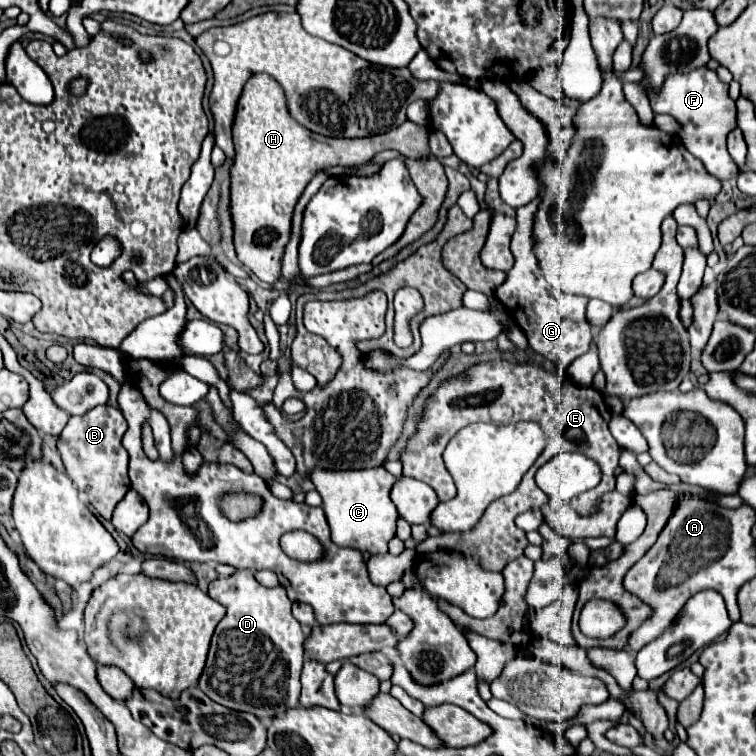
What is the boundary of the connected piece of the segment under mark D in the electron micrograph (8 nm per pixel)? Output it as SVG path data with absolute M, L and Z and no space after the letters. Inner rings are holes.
M238 570L230 578L216 578L214 582L210 582L208 594L226 608L226 616L220 620L212 636L206 668L198 682L200 690L218 704L224 704L226 708L250 712L266 722L276 716L284 716L288 708L296 708L300 698L300 672L306 636L302 634L300 622L290 612L292 602L288 600L286 590L282 586L266 588L256 582L250 570Z

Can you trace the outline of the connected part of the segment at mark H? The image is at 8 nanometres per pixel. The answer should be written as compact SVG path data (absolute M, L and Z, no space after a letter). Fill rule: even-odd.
M254 74L240 96L234 120L236 158L232 164L232 218L234 246L240 262L260 280L276 284L282 278L282 256L290 240L292 212L306 184L330 166L360 166L370 162L378 152L394 148L402 156L428 156L428 130L414 122L368 138L326 138L298 124L286 106L280 84L268 74Z

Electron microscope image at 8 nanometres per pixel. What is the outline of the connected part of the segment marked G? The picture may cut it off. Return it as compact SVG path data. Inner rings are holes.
M540 196L526 204L524 208L516 210L518 226L512 236L512 254L516 258L514 268L508 272L508 278L502 286L496 288L494 298L506 308L508 316L514 324L526 334L528 344L534 352L556 364L556 372L564 378L568 366L582 354L590 350L592 344L592 328L586 320L586 304L588 298L578 294L564 294L554 290L540 268L540 260L534 254L534 214L540 204Z

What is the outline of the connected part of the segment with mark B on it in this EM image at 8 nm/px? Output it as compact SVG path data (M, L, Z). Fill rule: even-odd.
M96 406L84 416L70 416L58 438L58 452L62 456L66 474L74 484L86 494L88 504L96 510L98 516L112 520L116 504L130 490L128 480L128 454L124 452L120 440L126 432L126 420L118 408Z

